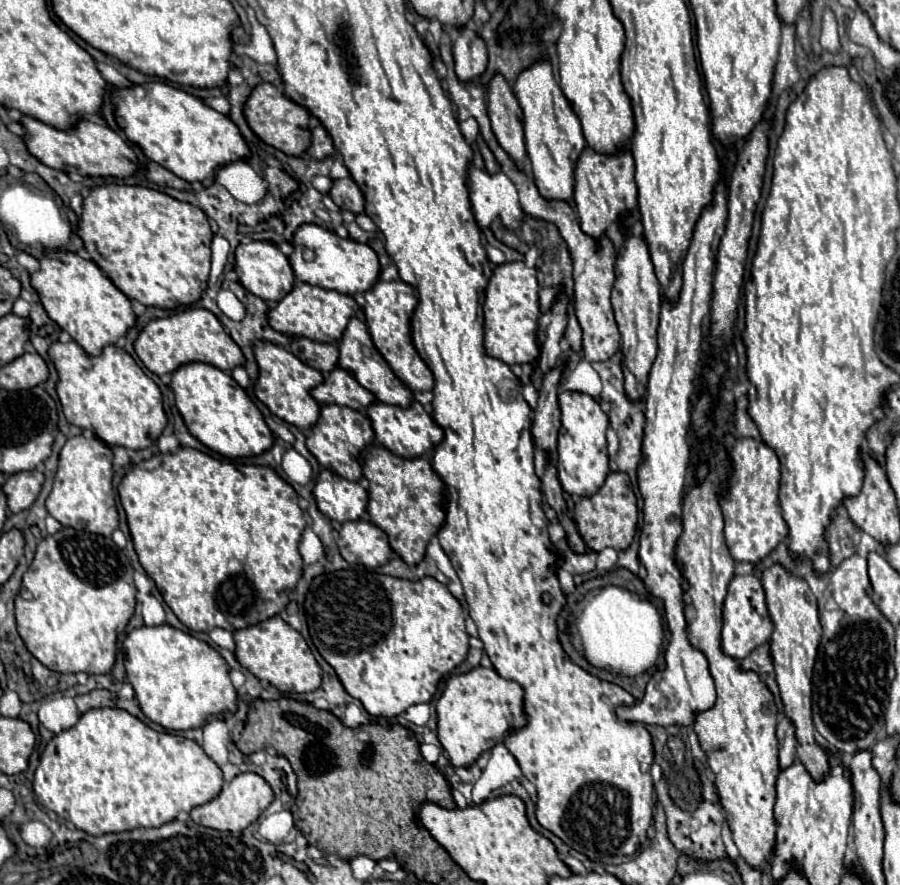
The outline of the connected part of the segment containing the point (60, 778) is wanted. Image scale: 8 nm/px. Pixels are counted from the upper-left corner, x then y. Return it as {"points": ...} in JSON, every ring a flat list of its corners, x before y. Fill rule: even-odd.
{"points":[[117,707,81,715,79,723,55,735,33,779,35,799,77,829,99,837,137,827,161,827,181,811,191,811,219,795,221,769,191,739,159,733]]}

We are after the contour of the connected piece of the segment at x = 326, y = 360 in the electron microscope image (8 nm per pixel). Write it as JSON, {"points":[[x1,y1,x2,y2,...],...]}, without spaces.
{"points":[[293,339,291,351,307,365,313,369,323,371,325,375,331,373,337,367,339,361,339,349,337,345,327,345,327,343,315,343,311,339]]}

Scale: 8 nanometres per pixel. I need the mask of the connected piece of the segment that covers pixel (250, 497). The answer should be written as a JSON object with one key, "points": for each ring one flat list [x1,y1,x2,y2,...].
{"points":[[183,447,177,453,167,453,167,455,153,455,151,459,135,465,119,483,119,499,121,505,127,513,127,523,131,529,133,545,139,555,141,565,145,567,147,575,155,581,157,589,161,591,165,603,173,609,173,613,179,617,183,625,187,625,191,631,205,631,209,633,215,627,227,629,227,631,239,631,251,625,257,625,269,617,279,615,287,605,289,605,289,593,295,589,301,573,303,573,303,559,299,555,299,541,301,533,305,529,305,517,303,511,297,505,297,493,295,489,283,481,273,469,261,467,261,465,235,465,231,461,219,461,213,459,207,453,201,453,191,447]]}

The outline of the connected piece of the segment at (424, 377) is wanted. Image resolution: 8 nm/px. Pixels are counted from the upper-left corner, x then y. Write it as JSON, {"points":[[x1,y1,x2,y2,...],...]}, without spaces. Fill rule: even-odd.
{"points":[[379,281,371,291,365,293,365,323,371,333,371,339,377,351,391,365,393,373,411,389,411,391,431,391,433,389,433,373,419,357,413,339,411,339,411,317,417,307,417,291,409,283,397,281]]}

